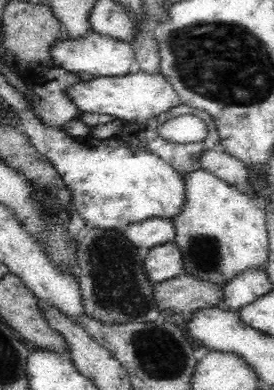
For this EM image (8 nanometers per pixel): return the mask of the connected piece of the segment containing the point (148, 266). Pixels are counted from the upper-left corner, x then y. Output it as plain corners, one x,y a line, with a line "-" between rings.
175,241
156,245
151,249
149,257
145,257
145,270
155,283
180,276
183,267
183,250

